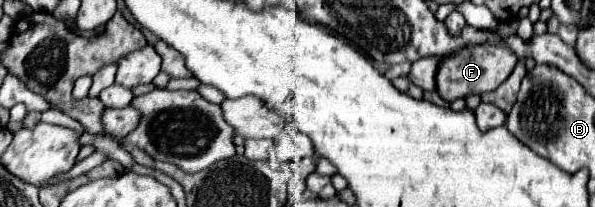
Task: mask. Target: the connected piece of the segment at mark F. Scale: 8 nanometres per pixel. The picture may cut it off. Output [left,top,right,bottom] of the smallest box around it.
[437,43,517,101]

